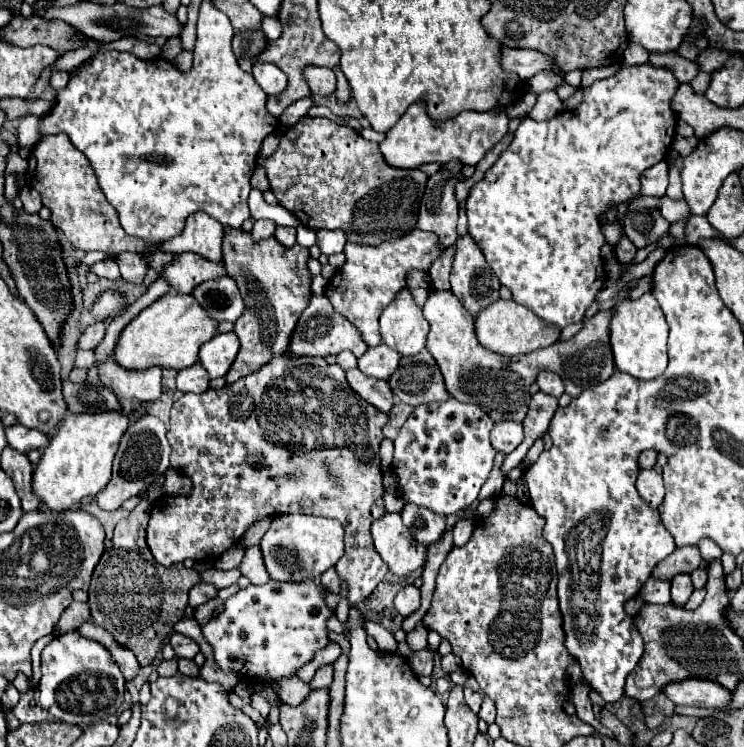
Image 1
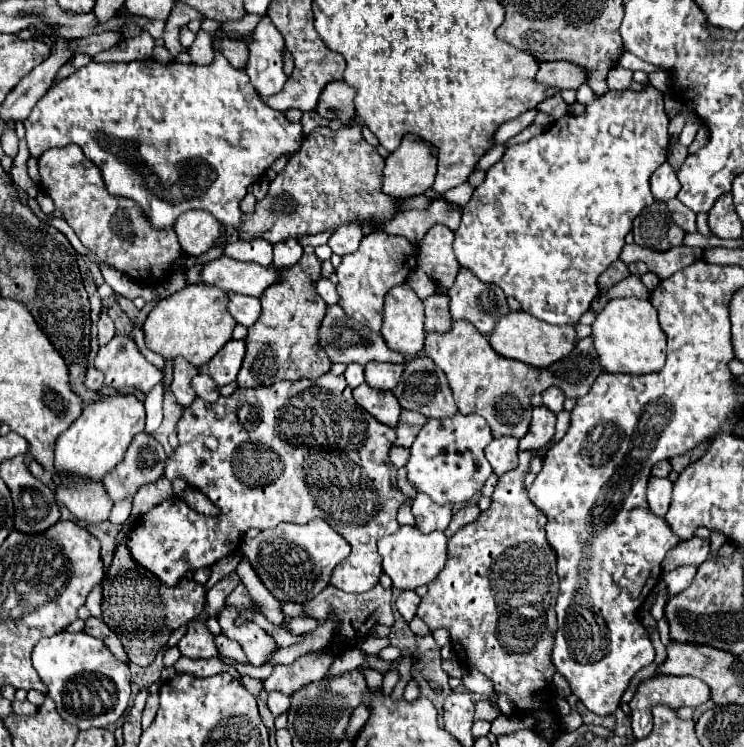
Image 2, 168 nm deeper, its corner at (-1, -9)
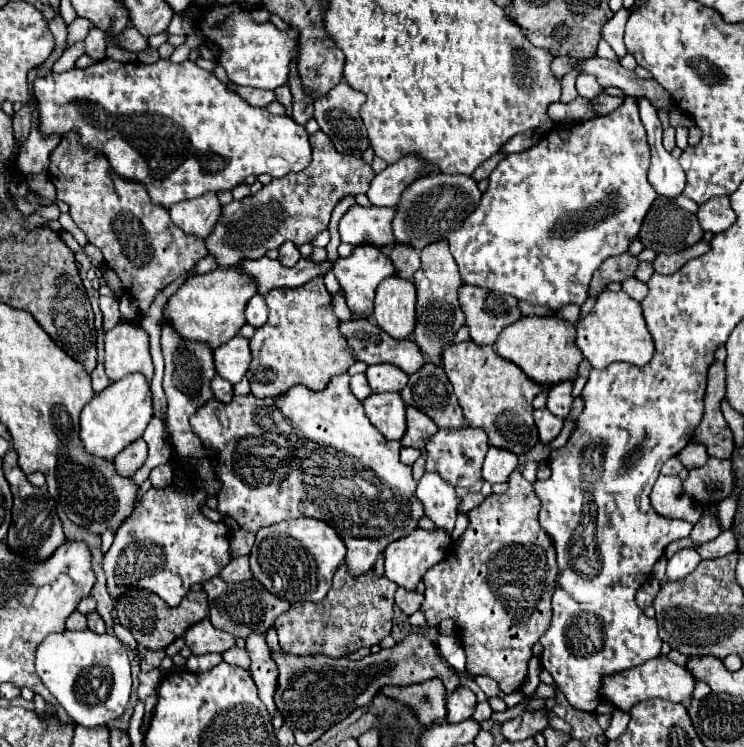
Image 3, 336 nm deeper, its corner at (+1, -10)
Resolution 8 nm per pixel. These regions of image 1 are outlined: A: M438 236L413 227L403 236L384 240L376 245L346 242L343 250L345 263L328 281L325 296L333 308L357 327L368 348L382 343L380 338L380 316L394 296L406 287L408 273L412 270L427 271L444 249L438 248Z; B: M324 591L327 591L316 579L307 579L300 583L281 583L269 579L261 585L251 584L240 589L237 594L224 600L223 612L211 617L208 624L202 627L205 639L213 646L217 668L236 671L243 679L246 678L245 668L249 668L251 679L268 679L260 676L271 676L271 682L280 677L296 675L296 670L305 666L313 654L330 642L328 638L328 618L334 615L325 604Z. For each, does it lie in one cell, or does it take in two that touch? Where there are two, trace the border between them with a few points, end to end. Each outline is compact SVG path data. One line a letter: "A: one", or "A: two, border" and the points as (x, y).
A: one
B: one

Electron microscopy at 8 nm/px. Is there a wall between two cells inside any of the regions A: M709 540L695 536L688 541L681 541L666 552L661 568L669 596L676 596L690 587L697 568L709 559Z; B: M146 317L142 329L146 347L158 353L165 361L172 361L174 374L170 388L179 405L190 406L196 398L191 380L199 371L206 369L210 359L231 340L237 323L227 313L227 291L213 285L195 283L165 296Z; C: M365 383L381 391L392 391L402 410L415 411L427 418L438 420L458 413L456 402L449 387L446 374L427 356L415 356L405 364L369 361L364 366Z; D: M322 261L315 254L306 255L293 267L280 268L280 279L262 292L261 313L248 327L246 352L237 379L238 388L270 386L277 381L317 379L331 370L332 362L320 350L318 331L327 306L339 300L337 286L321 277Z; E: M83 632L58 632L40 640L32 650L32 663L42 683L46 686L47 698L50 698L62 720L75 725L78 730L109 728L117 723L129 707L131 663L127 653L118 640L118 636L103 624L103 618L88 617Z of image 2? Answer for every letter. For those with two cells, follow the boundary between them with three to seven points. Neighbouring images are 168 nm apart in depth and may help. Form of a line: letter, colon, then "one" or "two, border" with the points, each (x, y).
A: two, border (696, 568), (692, 565), (684, 565), (674, 568), (664, 575)
B: two, border (173, 362), (178, 357), (182, 357), (199, 370)
C: two, border (405, 364), (400, 380), (391, 390)
D: two, border (321, 277), (314, 284), (314, 287), (317, 294), (327, 305)
E: two, border (83, 632), (99, 638), (120, 661), (128, 664)

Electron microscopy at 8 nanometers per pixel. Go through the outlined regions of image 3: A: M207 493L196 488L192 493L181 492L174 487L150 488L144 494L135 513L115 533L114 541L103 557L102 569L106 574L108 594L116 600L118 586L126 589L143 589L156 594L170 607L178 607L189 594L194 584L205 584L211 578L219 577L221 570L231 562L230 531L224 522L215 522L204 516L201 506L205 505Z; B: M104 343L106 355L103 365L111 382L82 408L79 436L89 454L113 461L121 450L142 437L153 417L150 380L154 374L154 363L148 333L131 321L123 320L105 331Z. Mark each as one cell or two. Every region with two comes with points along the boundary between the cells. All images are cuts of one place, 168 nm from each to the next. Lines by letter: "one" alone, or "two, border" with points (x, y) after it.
A: one
B: two, border (111, 381), (118, 380), (123, 375), (132, 372), (140, 372), (149, 381)

